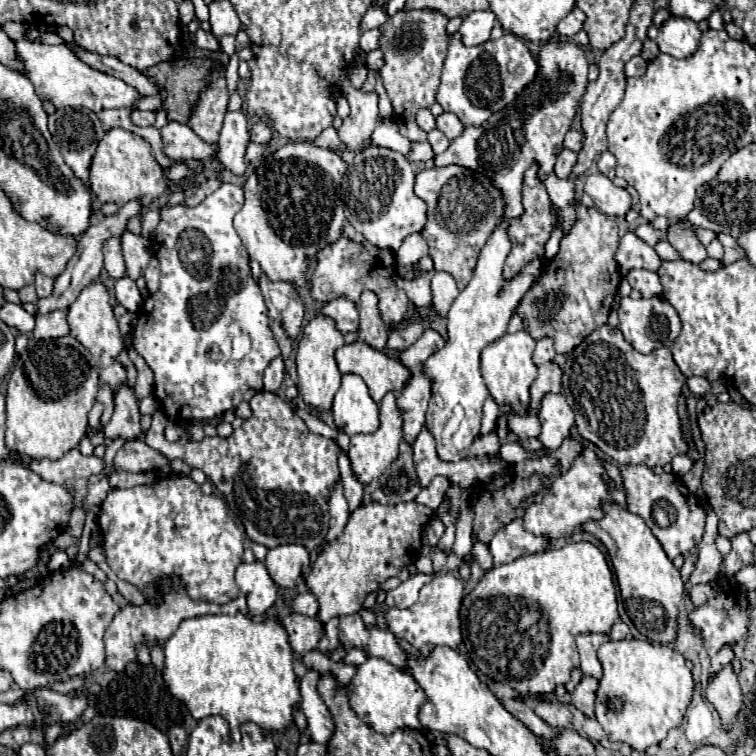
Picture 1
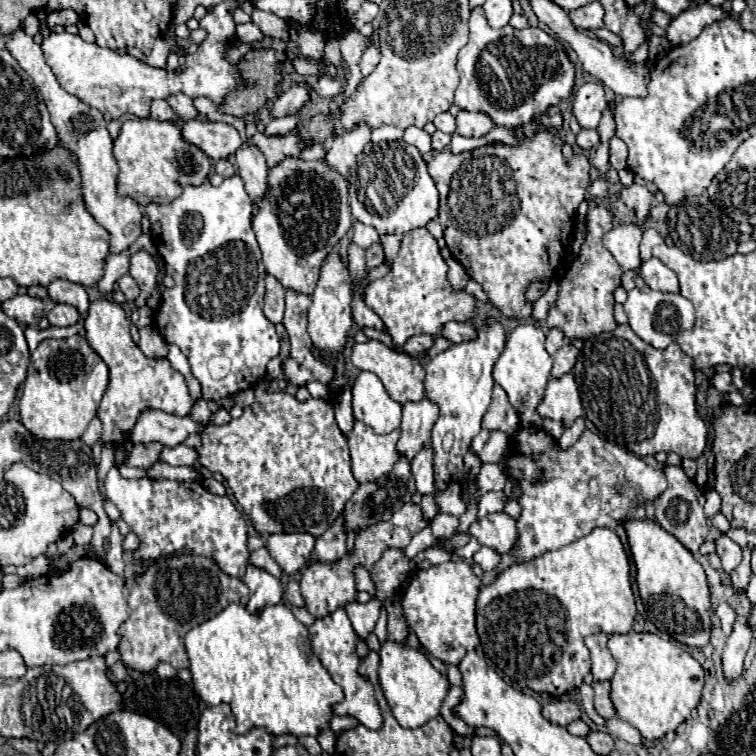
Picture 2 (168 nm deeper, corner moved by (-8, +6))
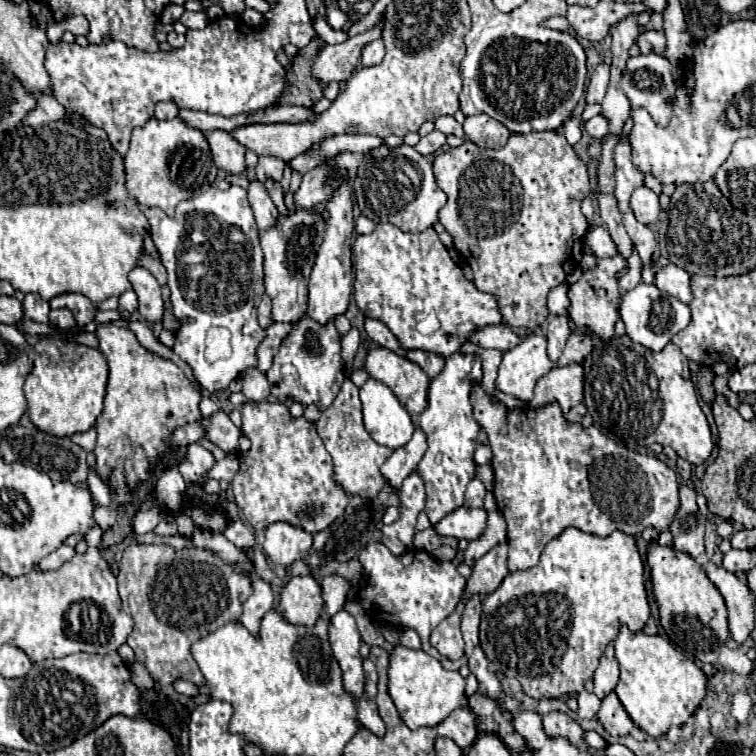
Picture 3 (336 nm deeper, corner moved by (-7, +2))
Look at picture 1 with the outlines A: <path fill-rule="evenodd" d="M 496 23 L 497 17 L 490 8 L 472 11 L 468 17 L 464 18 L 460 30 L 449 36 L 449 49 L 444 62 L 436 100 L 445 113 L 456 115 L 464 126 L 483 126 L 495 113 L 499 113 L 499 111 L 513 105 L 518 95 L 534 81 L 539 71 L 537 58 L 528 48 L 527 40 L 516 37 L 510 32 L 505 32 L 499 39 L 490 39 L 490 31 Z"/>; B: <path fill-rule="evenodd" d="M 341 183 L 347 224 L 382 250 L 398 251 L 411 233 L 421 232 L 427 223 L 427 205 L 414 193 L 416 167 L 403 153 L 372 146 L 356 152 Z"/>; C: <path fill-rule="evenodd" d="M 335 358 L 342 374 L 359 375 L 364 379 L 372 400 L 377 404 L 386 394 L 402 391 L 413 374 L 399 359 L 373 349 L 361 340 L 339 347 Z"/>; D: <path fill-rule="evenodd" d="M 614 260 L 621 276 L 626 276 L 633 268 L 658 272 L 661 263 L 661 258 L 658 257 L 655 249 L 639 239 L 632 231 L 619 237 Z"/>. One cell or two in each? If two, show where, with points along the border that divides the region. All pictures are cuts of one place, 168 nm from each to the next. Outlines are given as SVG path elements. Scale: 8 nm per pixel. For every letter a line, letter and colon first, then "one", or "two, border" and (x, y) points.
A: two, border (459, 31), (461, 39), (468, 45), (489, 40)
B: one
C: one
D: one

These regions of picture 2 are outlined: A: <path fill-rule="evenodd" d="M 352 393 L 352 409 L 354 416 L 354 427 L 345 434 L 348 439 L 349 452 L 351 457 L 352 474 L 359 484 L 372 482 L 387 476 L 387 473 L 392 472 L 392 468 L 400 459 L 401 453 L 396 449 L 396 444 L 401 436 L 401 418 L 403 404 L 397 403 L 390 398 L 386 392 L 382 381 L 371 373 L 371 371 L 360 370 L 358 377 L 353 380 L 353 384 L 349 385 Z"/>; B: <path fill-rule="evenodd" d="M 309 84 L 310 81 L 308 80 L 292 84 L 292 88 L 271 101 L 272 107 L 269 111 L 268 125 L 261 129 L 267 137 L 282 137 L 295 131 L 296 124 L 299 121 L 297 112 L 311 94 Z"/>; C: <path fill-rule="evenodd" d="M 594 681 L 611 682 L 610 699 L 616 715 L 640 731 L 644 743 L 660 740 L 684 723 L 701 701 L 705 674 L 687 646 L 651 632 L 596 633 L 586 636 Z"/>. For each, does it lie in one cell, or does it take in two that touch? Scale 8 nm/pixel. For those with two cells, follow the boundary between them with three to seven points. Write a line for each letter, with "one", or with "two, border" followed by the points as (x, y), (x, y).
A: two, border (355, 421), (359, 420), (365, 423), (378, 433), (389, 432), (396, 427), (398, 428)
B: two, border (296, 114), (282, 116), (268, 119)
C: two, border (609, 634), (606, 646), (616, 665), (610, 680)

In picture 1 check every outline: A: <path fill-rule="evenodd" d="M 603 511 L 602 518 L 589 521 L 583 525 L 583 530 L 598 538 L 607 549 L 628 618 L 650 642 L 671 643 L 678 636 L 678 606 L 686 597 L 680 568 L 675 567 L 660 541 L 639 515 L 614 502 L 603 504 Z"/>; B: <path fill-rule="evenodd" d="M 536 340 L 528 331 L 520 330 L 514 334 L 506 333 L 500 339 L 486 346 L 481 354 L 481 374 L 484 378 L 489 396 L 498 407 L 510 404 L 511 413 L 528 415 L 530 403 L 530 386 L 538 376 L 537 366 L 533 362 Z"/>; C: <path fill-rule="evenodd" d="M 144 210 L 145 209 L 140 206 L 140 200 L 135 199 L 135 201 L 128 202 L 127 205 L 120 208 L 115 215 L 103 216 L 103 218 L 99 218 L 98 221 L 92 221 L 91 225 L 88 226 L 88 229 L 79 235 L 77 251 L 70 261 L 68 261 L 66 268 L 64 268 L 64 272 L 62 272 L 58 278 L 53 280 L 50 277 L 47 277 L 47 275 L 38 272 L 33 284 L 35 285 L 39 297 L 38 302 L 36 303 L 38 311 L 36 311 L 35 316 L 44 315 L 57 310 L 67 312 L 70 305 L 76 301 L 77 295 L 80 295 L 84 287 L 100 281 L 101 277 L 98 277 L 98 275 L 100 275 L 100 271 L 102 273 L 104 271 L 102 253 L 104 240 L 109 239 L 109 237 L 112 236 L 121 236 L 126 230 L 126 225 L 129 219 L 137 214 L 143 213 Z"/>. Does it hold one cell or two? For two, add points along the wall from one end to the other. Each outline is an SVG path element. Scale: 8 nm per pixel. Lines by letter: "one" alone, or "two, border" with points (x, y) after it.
A: one
B: one
C: two, border (55, 280), (52, 292), (48, 296), (39, 298)

